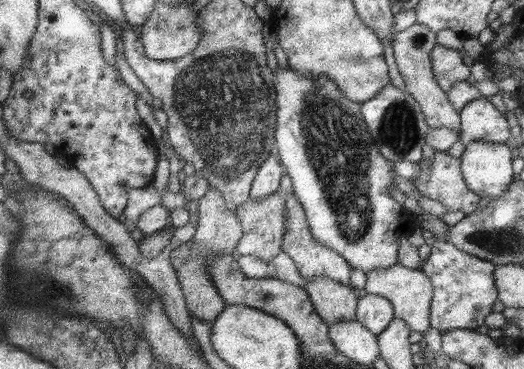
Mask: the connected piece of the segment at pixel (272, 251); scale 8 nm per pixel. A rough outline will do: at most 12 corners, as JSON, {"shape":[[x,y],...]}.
{"shape":[[275,191],[234,209],[243,233],[233,255],[281,253],[286,201]]}

